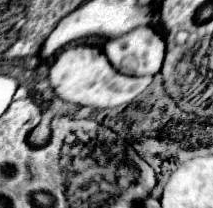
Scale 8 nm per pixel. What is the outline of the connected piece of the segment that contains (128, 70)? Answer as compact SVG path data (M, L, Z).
M143 27L139 31L133 31L131 35L125 35L125 39L107 41L103 49L105 49L105 55L109 57L111 65L117 67L125 75L157 75L161 71L163 59L165 59L165 39L153 27Z

